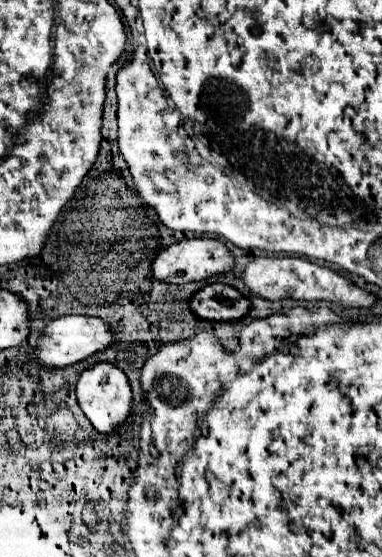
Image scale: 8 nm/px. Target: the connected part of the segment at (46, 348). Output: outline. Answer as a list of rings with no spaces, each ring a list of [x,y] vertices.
[[[68,315],[68,317],[60,317],[54,321],[48,321],[44,333],[38,339],[38,359],[46,365],[46,367],[66,367],[66,365],[74,365],[78,361],[88,359],[90,355],[110,349],[118,343],[120,339],[112,333],[110,325],[104,319],[98,317],[78,317],[78,315]]]

